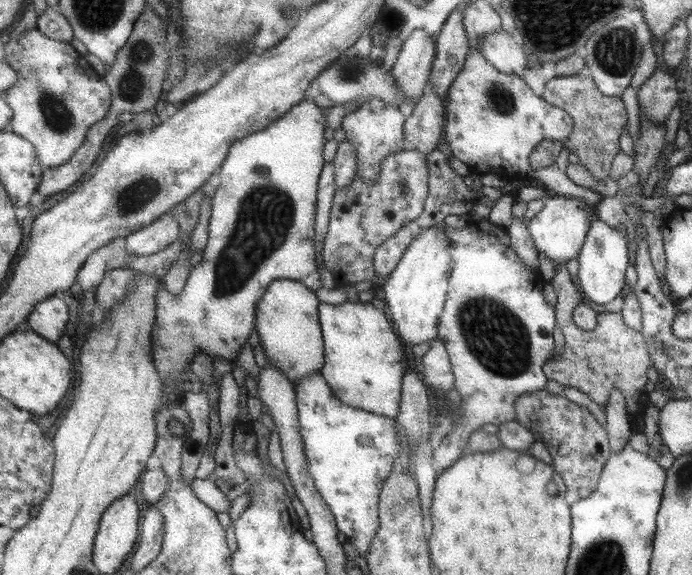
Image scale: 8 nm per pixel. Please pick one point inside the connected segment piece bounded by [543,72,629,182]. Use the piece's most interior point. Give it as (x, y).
(600, 120)

